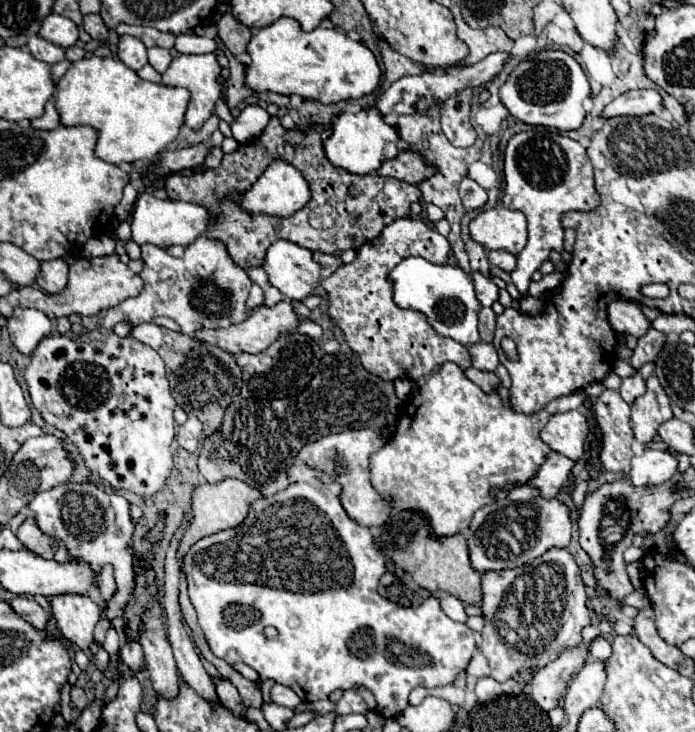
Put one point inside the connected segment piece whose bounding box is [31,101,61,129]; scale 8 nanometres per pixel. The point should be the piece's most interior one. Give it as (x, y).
(50, 120)

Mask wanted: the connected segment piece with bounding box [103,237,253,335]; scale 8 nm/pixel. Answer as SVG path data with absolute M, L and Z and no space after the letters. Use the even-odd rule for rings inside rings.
M201 237L193 245L185 247L183 257L171 257L161 247L151 243L141 245L141 251L143 251L141 257L147 263L145 269L141 271L141 277L145 279L145 289L137 297L125 299L123 303L105 311L103 327L107 331L111 331L113 325L119 321L131 321L133 325L141 325L141 323L149 323L157 315L177 321L181 333L185 335L193 335L197 329L201 329L203 327L201 319L205 315L219 313L219 327L231 327L247 319L245 301L253 283L249 275L229 257L227 247L221 241ZM209 285L213 285L217 291L201 293L195 299L195 293ZM197 301L201 303L197 305Z

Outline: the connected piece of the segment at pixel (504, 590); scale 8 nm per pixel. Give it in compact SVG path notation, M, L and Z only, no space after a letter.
M553 547L545 555L533 559L527 565L503 571L487 571L483 575L483 655L489 661L491 677L497 681L507 681L521 669L541 669L549 661L557 659L563 649L575 647L583 641L581 629L591 623L589 597L585 593L585 583L581 577L581 567L567 549Z

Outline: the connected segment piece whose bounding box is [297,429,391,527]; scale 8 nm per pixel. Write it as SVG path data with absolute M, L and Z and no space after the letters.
M359 429L359 431L341 431L335 435L321 437L313 443L307 443L297 459L305 463L307 467L313 467L319 473L319 479L325 479L325 483L337 481L341 485L341 503L347 511L347 515L357 521L363 527L381 527L389 515L391 515L391 501L385 499L381 493L375 491L371 485L371 471L369 471L369 459L375 451L379 451L385 445L385 439L375 433L373 429Z

